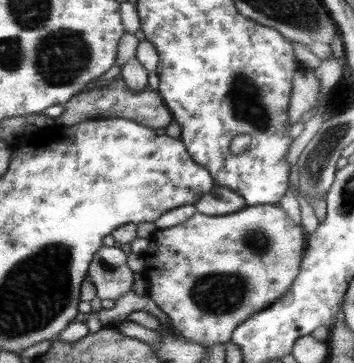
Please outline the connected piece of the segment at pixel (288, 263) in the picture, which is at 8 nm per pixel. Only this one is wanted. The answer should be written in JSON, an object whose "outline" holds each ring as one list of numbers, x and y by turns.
{"outline":[[273,204,246,206,244,210,225,216,205,216,200,212,196,212,189,220,173,228,156,230,154,232,149,238,147,251,142,254,145,260,145,268,142,270,142,273,151,286,148,296,171,319,171,324,173,324,173,329,176,330,176,333,184,336,185,340,196,342,196,344,204,344,205,346,225,344,225,342,232,338,232,332,237,323,240,323,256,312,262,311,273,301,281,298,285,291,291,290,293,280,296,279,297,273,300,271,303,246,305,246,305,236,303,236,301,226,293,223,282,207,279,208,279,206,273,206]]}

